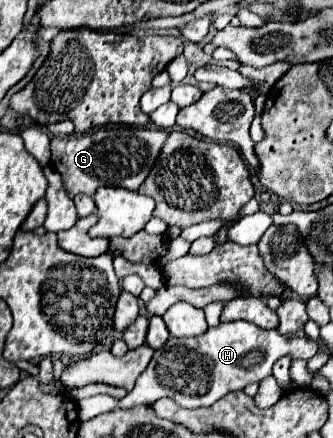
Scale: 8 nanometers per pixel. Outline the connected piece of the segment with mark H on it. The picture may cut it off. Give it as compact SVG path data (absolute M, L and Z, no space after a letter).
M229 321L219 323L217 327L209 327L203 335L195 337L197 355L191 355L187 339L183 339L181 349L177 349L177 343L181 343L181 339L169 337L167 343L153 353L153 359L139 375L135 389L129 391L123 399L117 401L107 395L95 395L77 401L79 419L87 421L99 413L111 411L113 405L119 405L123 409L135 405L151 405L161 397L169 397L177 405L189 409L209 407L225 397L229 391L239 391L247 383L259 383L261 379L269 377L271 367L279 357L289 355L291 359L311 359L317 353L317 341L305 337L283 337L279 331L259 329L257 325L247 321Z

